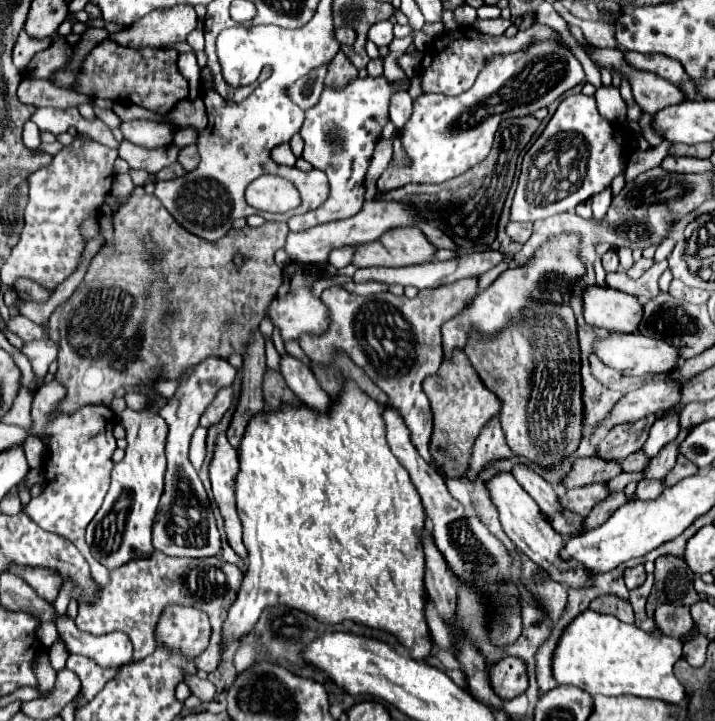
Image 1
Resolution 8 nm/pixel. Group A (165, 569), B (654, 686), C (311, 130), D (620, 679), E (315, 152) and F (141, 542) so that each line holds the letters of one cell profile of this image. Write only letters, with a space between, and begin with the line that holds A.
A
B D
C E
F

